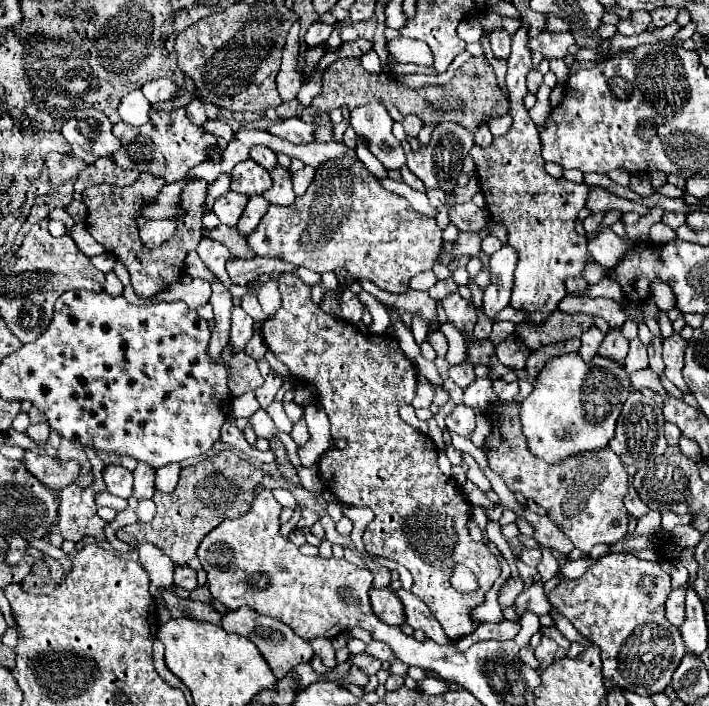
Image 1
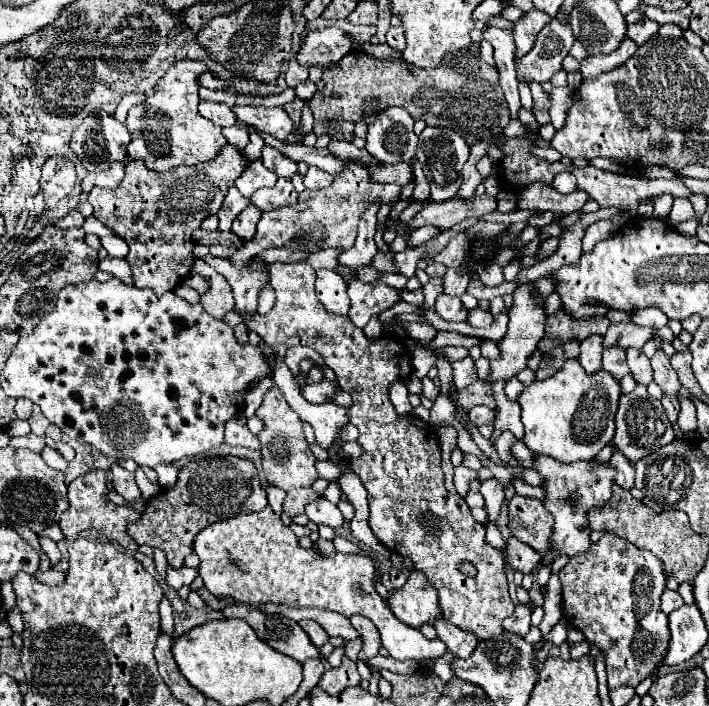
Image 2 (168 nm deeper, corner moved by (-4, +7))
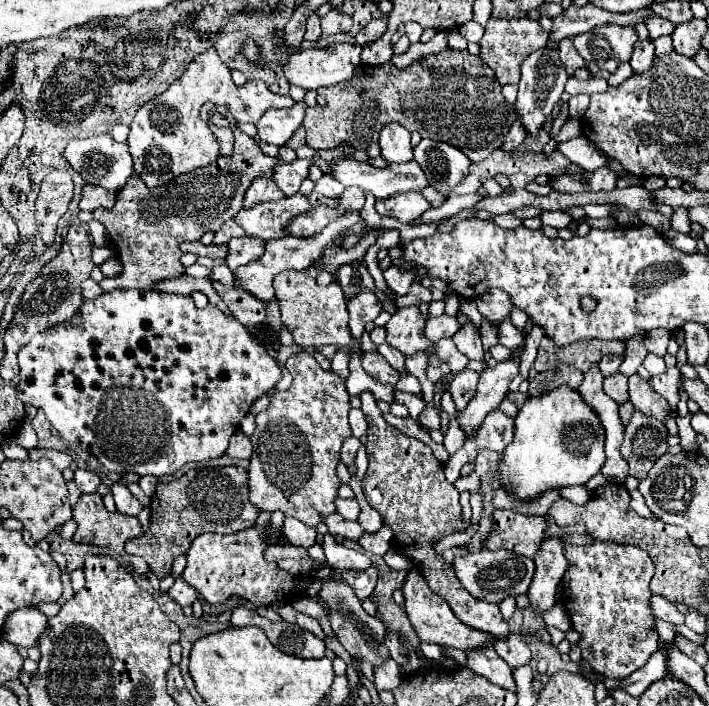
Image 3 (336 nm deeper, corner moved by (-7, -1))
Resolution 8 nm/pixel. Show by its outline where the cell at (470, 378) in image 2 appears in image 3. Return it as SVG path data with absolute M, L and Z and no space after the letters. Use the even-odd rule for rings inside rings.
M463 370L459 374L455 374L455 378L449 384L449 392L451 398L455 402L455 408L461 412L465 410L465 406L469 404L469 400L475 396L475 386L477 386L479 374L473 370Z

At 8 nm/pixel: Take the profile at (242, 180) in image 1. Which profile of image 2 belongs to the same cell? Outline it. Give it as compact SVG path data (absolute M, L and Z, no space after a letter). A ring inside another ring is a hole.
M254 160L244 168L244 174L240 174L240 178L236 180L236 188L240 190L240 194L250 196L262 186L272 188L276 184L276 180L278 180L278 176L272 174L272 170L268 170L260 160Z

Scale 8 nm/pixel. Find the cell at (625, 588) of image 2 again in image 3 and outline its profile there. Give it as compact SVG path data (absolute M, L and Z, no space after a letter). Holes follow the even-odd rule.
M569 534L569 536L563 536L563 554L565 554L565 558L569 560L569 568L567 568L565 574L563 574L563 594L561 594L561 596L563 596L563 606L565 606L565 610L567 610L567 614L569 614L571 622L573 622L573 628L583 634L583 638L581 638L581 642L579 642L579 648L581 648L581 652L583 652L583 658L589 660L591 666L593 666L597 672L601 672L603 676L617 678L617 680L619 680L619 678L627 678L627 674L631 674L631 672L635 672L637 668L645 666L647 660L649 660L649 656L659 648L659 638L657 638L655 632L651 632L651 624L653 624L655 618L651 618L651 610L647 610L647 600L651 598L649 582L651 582L651 576L653 576L653 570L655 570L655 566L653 566L653 562L651 562L649 554L647 554L645 550L639 550L639 548L635 548L635 546L629 546L629 544L619 544L619 542L613 542L613 540L599 540L599 538L593 538L591 534Z

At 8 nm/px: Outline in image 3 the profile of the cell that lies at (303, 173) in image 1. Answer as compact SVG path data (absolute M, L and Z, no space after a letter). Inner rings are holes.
M325 174L325 176L315 184L315 190L321 192L323 196L329 196L329 198L341 198L345 186L343 186L339 180L335 180L333 176Z

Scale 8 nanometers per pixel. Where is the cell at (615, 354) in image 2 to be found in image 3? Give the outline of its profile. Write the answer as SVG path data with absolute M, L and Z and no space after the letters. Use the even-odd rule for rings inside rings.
M619 372L603 382L603 390L617 404L625 404L629 400L629 396L627 396L627 376L623 376Z

